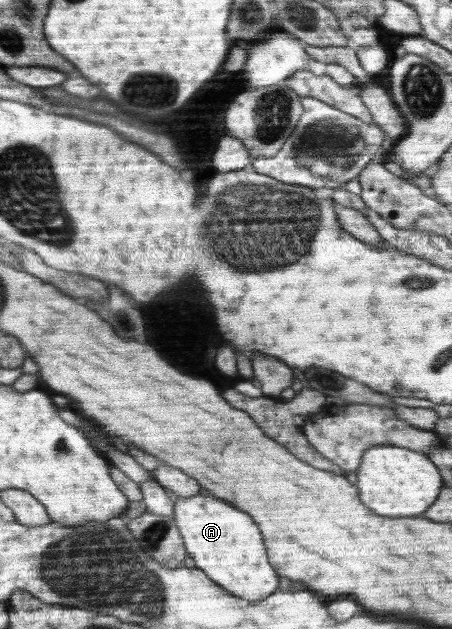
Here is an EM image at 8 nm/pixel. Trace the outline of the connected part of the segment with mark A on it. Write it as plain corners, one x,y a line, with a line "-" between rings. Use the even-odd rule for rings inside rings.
199,493
193,497
178,496
173,516
185,540
186,553
193,559
195,567
215,579
215,583
219,581
221,587
247,601
265,599
277,589
279,576
267,561
259,527
247,513
221,499
203,497

